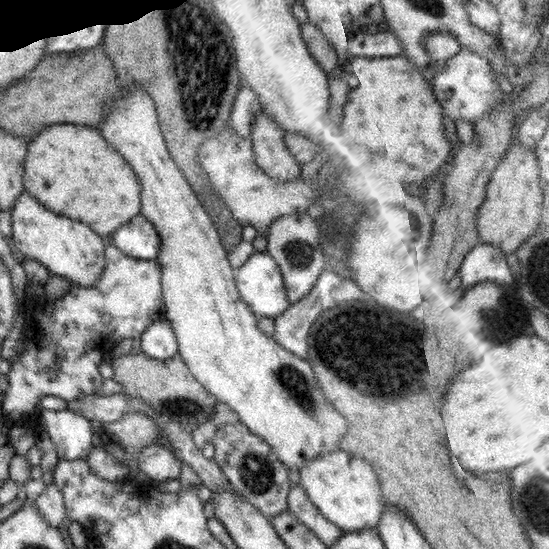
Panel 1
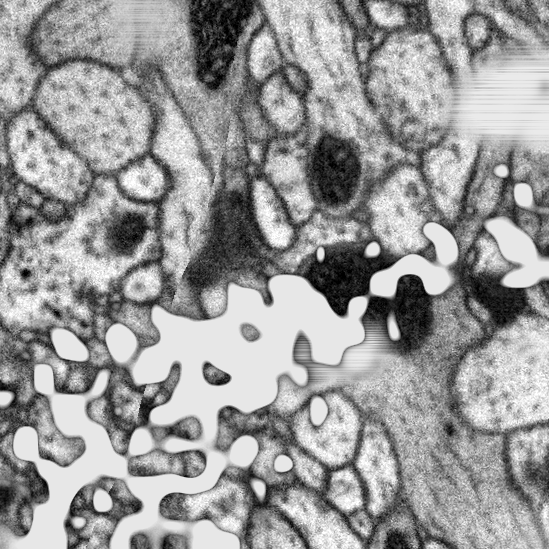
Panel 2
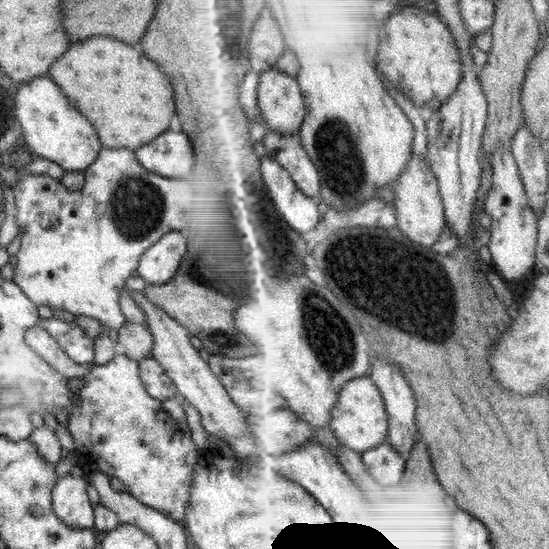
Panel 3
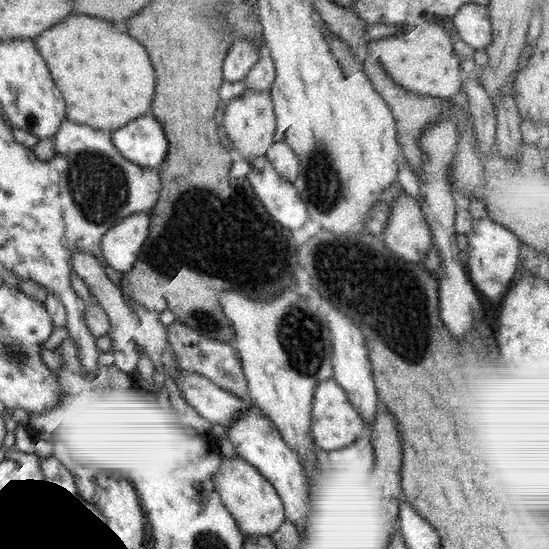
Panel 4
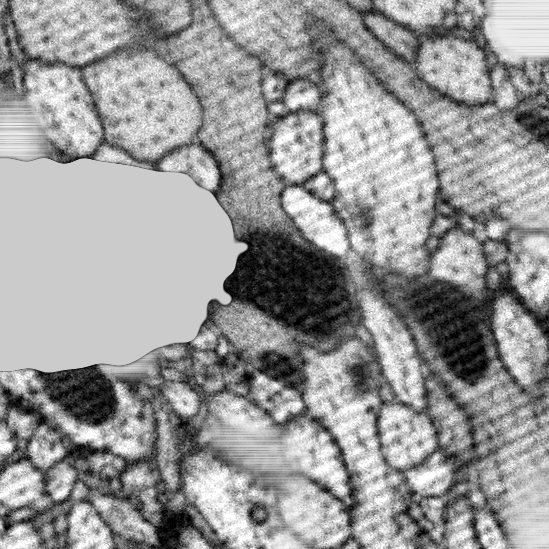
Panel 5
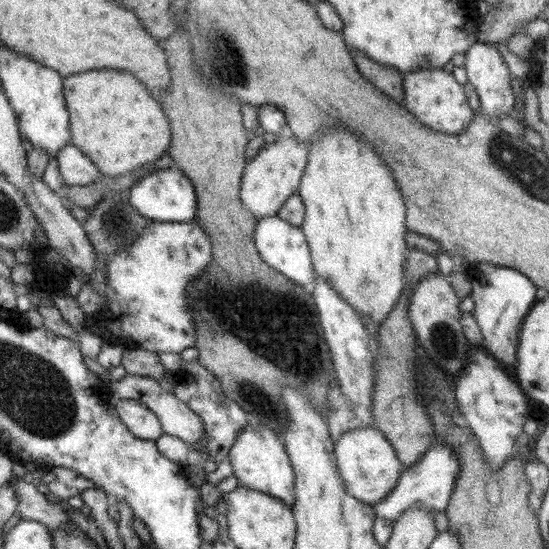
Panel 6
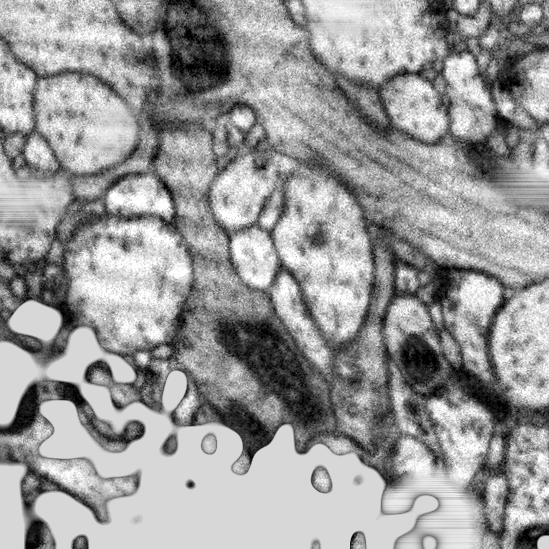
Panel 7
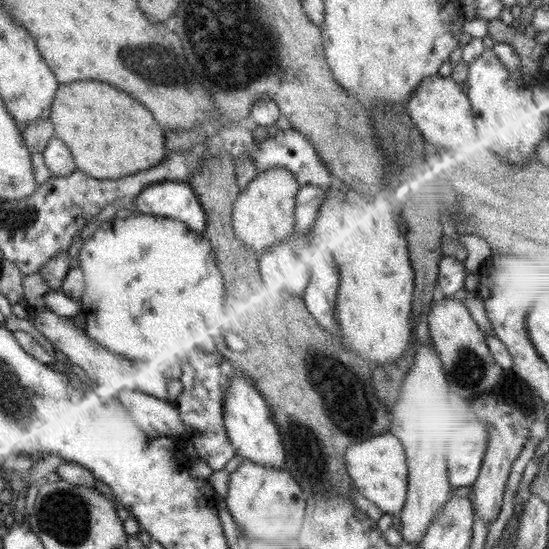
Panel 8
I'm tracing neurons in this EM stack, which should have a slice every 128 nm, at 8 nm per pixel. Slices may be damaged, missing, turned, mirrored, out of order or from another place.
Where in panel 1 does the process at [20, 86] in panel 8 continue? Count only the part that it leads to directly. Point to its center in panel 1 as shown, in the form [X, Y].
[67, 248]

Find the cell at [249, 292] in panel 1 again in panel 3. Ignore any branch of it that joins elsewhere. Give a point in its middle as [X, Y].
[301, 212]

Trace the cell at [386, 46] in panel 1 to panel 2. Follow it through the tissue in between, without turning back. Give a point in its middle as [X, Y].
[387, 15]

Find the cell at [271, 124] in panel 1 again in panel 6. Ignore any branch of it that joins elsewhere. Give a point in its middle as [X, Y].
[272, 175]

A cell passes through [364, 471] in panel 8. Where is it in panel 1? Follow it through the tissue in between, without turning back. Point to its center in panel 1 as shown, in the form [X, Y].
[344, 489]

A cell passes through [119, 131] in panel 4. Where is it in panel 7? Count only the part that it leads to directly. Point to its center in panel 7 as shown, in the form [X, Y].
[142, 195]

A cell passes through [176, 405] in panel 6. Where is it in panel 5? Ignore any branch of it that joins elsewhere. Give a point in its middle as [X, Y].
[236, 413]

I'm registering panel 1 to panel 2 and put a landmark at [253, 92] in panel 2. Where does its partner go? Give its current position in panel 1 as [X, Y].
[245, 167]

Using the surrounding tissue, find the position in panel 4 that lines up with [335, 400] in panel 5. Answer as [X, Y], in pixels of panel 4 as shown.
[278, 376]

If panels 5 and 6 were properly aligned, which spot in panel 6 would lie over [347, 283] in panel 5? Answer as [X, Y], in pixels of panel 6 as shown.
[310, 307]

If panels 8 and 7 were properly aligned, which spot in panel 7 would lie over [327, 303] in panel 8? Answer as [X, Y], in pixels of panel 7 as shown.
[288, 309]

